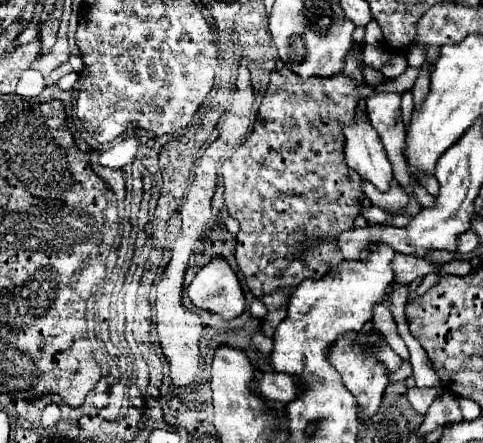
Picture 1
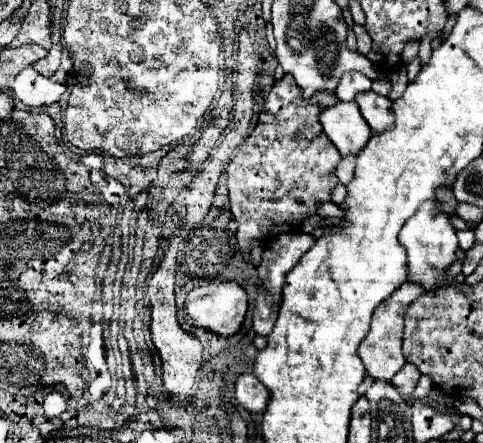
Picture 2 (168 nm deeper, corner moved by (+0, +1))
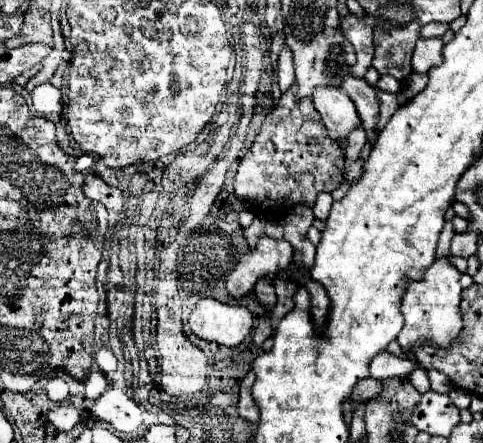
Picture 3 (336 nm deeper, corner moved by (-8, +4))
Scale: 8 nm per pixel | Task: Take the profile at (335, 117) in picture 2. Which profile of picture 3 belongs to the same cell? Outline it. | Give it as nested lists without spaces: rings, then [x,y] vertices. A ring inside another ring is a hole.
[[[336,86],[316,88],[312,94],[314,108],[320,112],[322,122],[328,128],[328,134],[334,140],[348,138],[348,134],[360,124],[354,102]]]

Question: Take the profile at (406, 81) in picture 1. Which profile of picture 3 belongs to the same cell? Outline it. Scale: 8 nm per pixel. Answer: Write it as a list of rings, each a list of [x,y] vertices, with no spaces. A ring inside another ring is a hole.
[[[380,76],[380,80],[378,80],[378,88],[384,90],[384,92],[392,92],[392,94],[396,94],[396,92],[400,92],[400,82],[398,82],[394,76]]]

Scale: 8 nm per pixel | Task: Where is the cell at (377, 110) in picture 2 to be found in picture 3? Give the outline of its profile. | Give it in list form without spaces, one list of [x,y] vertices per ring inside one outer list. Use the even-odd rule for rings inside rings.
[[[352,74],[344,76],[340,88],[356,104],[358,116],[360,116],[362,126],[366,130],[367,141],[374,146],[378,137],[378,98],[376,98],[374,88],[364,78],[358,78]]]

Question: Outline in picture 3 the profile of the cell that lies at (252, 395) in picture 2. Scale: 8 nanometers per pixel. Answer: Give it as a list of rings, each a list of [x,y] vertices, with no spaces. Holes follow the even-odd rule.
[[[248,372],[246,374],[246,378],[240,382],[240,402],[238,402],[238,414],[240,414],[240,418],[244,418],[244,420],[248,420],[248,422],[258,422],[258,410],[256,410],[256,404],[252,402],[252,392],[250,392],[250,388],[252,388],[252,384],[254,384],[254,380],[256,380],[256,376],[254,376],[254,372]]]

